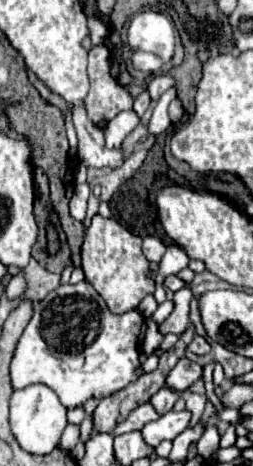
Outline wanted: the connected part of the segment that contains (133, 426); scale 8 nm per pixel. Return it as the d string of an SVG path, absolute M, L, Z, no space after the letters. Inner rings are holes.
M142 404L138 408L134 408L126 420L122 420L116 428L114 428L114 434L124 434L124 432L132 432L132 430L142 430L142 426L146 422L152 422L152 420L158 420L160 414L150 406L150 404Z

